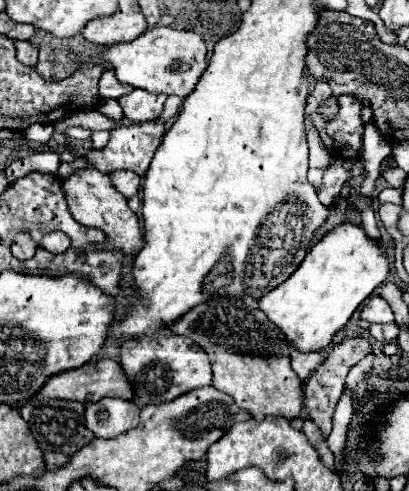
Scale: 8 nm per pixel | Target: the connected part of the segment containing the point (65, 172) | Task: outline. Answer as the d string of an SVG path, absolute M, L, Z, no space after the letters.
M77 158L77 160L73 160L73 162L63 162L63 164L59 166L57 174L59 174L61 178L69 178L77 168L83 168L83 158Z

